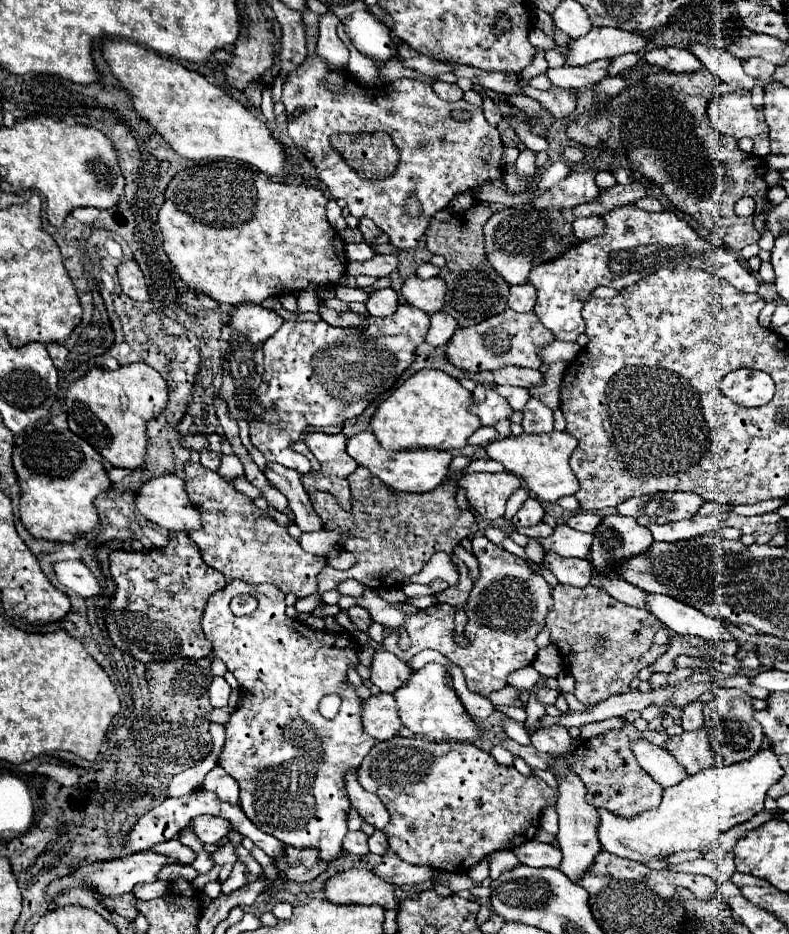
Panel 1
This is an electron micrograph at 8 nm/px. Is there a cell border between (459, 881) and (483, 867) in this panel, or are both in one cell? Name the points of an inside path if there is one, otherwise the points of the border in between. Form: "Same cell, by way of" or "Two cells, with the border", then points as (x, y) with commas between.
Two cells, with the border (467, 873), (469, 875), (469, 878), (471, 878), (471, 880), (473, 880), (473, 882), (476, 882), (477, 884)

